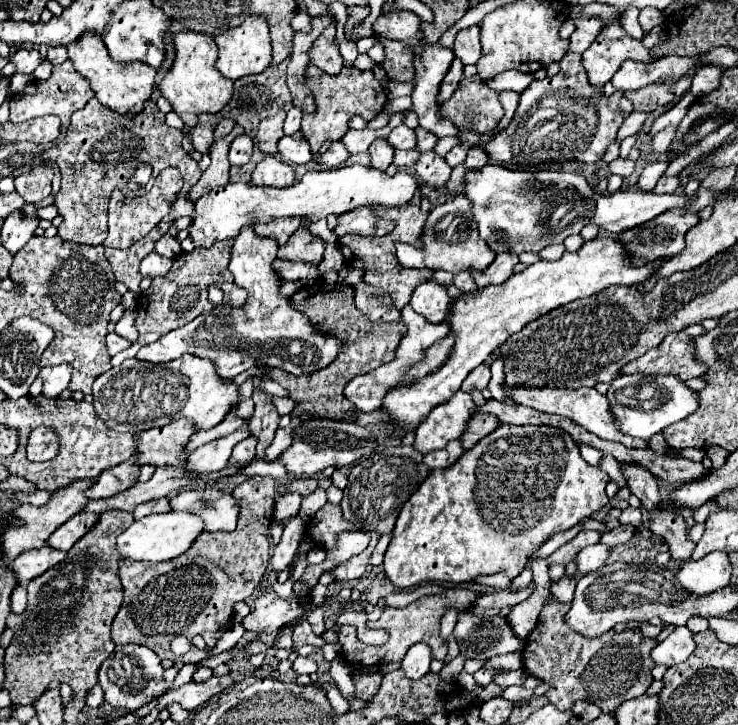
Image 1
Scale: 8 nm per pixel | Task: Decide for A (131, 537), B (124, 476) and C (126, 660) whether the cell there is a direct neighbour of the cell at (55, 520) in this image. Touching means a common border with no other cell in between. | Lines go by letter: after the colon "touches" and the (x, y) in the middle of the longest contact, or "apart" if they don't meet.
A: apart
B: touches (88, 488)
C: apart

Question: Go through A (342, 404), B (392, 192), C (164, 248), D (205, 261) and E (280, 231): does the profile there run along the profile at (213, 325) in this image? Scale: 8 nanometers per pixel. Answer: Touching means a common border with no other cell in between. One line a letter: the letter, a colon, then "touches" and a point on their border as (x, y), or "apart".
A: touches (325, 331)
B: touches (242, 229)
C: apart
D: touches (233, 277)
E: touches (265, 237)

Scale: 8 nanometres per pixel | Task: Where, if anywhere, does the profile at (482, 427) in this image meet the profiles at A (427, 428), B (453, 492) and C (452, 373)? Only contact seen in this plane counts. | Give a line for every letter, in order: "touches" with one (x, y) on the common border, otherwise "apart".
A: touches (466, 425)
B: touches (484, 437)
C: apart

